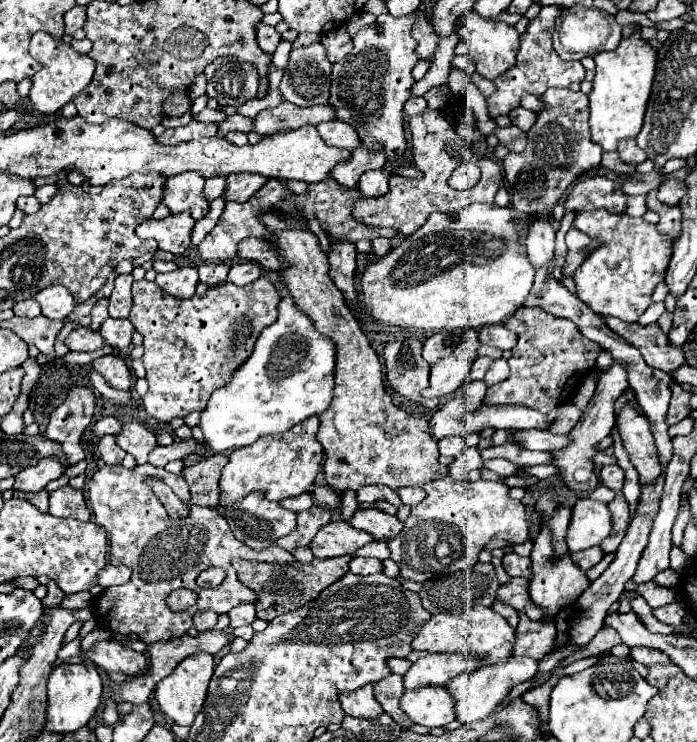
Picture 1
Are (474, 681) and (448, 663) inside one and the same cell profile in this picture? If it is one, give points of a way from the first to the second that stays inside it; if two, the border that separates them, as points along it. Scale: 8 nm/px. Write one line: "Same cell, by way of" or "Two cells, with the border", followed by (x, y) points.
Two cells, with the border (446, 687), (446, 685), (453, 678), (456, 678), (457, 676), (460, 676), (464, 673), (477, 671), (477, 668), (480, 668), (483, 664)

